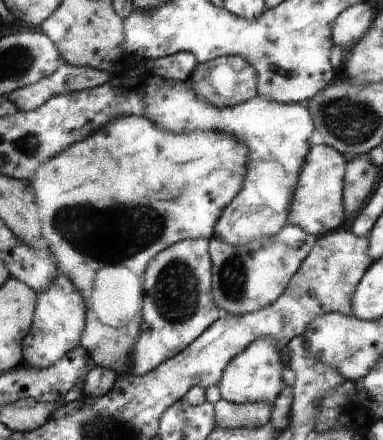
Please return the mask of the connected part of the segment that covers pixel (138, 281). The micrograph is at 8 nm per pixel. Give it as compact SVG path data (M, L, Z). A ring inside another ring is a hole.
M138 114L119 115L100 131L94 132L90 138L76 145L69 147L62 155L59 155L51 162L45 163L35 173L35 176L28 180L31 190L35 193L35 200L39 202L39 220L43 222L43 236L51 243L51 252L57 257L60 272L66 274L72 283L78 286L79 290L87 300L88 330L83 335L82 347L88 349L94 362L103 368L113 369L121 374L129 371L132 364L135 345L138 343L142 332L144 321L144 292L147 286L147 271L151 267L152 260L156 259L167 247L187 239L208 239L214 236L215 225L220 222L224 211L235 200L235 197L243 189L247 168L248 148L239 138L232 137L227 133L219 131L199 131L194 133L175 134L159 128L154 121L148 117ZM164 154L164 202L150 200L150 188L148 188L148 170L158 160L158 156Z

